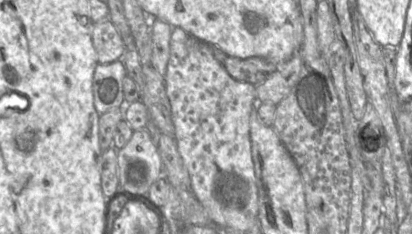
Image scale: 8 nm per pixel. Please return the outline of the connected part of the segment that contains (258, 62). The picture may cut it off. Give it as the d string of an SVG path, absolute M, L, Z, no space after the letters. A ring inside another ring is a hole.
M229 56L222 64L232 78L255 86L265 81L278 66L261 57L241 59Z

